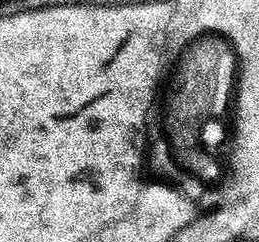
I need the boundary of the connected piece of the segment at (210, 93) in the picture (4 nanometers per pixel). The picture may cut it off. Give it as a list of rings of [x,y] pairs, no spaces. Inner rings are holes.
[[[205,41],[199,43],[189,51],[185,61],[177,65],[174,70],[173,83],[167,99],[165,109],[165,133],[177,164],[189,171],[193,176],[203,181],[216,182],[221,175],[221,165],[211,155],[203,155],[203,148],[213,149],[220,145],[223,135],[221,123],[226,111],[228,114],[235,89],[237,67],[231,62],[229,49],[219,41]]]

